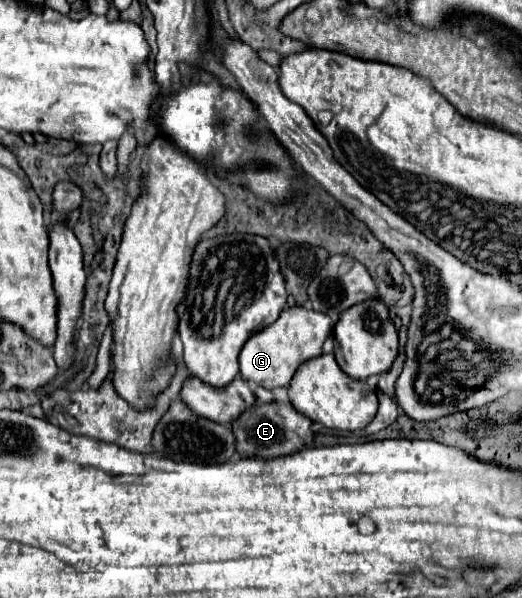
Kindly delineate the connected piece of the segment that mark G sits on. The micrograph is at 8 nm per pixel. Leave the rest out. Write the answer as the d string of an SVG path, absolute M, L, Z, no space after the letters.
M302 305L288 307L280 313L280 317L264 327L262 331L250 337L240 351L240 373L244 381L254 385L274 389L288 387L294 371L308 359L318 357L322 353L322 345L332 331L332 321L328 315L318 313L314 309L306 309Z

